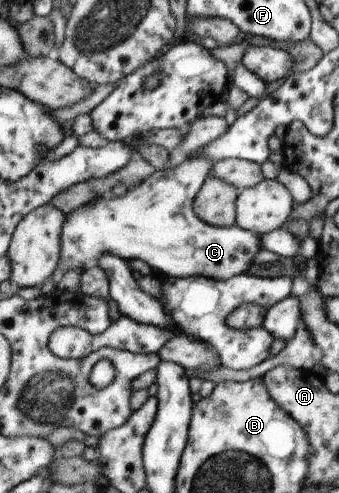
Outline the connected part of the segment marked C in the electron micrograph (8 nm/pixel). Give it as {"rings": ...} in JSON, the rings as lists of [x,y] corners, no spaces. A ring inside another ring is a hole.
{"rings":[[[206,157],[186,159],[177,167],[153,172],[123,195],[109,192],[65,214],[60,236],[59,264],[49,279],[57,284],[68,270],[81,274],[86,269],[95,267],[101,255],[117,256],[125,262],[139,260],[153,272],[171,279],[204,277],[225,281],[245,273],[255,254],[262,250],[261,236],[238,228],[235,224],[229,227],[206,224],[193,212],[193,201],[211,171],[211,166],[213,162],[207,161]]]}

